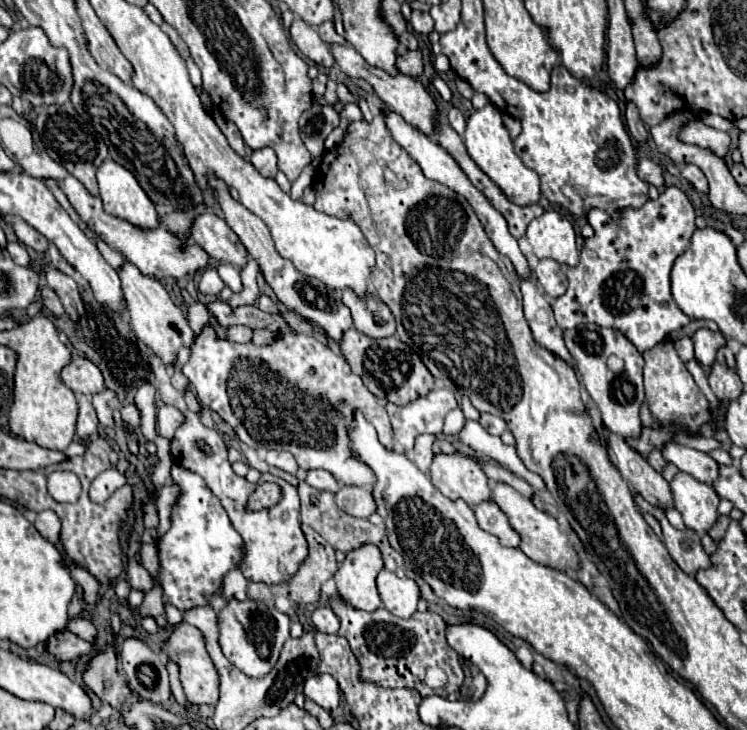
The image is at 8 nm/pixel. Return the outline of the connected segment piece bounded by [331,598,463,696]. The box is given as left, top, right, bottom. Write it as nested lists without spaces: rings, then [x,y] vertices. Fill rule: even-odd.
[[[333,598],[331,608],[341,620],[339,634],[349,640],[351,650],[355,652],[359,664],[361,664],[361,678],[375,682],[385,688],[415,688],[421,696],[449,696],[459,690],[463,684],[463,668],[459,664],[457,652],[447,644],[445,640],[445,622],[435,612],[415,612],[409,620],[397,618],[385,608],[379,608],[377,612],[355,612],[353,608],[347,608],[343,600]],[[429,666],[439,666],[449,676],[449,686],[445,690],[431,690],[425,684],[425,670]]]

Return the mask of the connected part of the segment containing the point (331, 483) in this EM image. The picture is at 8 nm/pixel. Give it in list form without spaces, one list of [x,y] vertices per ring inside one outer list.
[[[309,470],[307,472],[307,480],[309,486],[317,488],[317,490],[329,490],[329,492],[337,492],[339,484],[337,480],[327,472],[327,470]]]

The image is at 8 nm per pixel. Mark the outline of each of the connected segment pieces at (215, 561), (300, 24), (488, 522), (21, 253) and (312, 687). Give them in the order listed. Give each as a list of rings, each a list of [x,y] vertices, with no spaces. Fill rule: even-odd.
[[[173,464],[171,480],[179,488],[179,494],[171,508],[171,528],[157,542],[161,562],[157,582],[163,588],[163,600],[185,612],[209,604],[211,598],[223,590],[223,580],[229,570],[241,564],[245,544],[229,522],[219,498],[207,488],[199,474]]]
[[[295,18],[289,32],[291,32],[291,40],[295,42],[295,46],[299,48],[299,52],[303,56],[307,56],[309,60],[313,60],[315,64],[325,66],[325,68],[331,68],[335,64],[327,44],[319,38],[319,34],[313,26],[305,24],[301,18]]]
[[[489,500],[489,502],[479,504],[475,508],[475,516],[477,516],[479,526],[485,532],[497,536],[503,546],[511,546],[511,548],[519,546],[519,534],[507,524],[507,516],[503,516],[503,512],[499,512],[499,506],[495,502]]]
[[[10,242],[6,246],[11,258],[19,266],[29,266],[29,254],[26,247],[19,242]]]
[[[317,674],[317,676],[311,676],[307,682],[305,682],[305,688],[303,688],[303,694],[307,700],[313,700],[315,704],[319,704],[321,708],[325,710],[335,710],[339,706],[339,684],[333,676],[329,674]]]

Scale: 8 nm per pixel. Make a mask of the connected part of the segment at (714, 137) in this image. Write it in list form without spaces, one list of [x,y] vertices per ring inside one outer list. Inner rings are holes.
[[[699,118],[689,120],[681,126],[679,140],[685,144],[695,144],[699,148],[707,148],[713,154],[717,154],[719,158],[725,158],[725,154],[729,152],[729,144],[731,144],[731,138],[727,132],[719,132],[719,130],[707,126]]]

